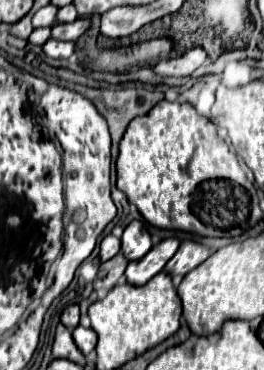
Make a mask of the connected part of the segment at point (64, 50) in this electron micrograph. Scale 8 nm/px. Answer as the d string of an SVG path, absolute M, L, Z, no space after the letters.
M50 38L42 44L42 52L50 58L68 58L74 52L74 42L60 42Z

